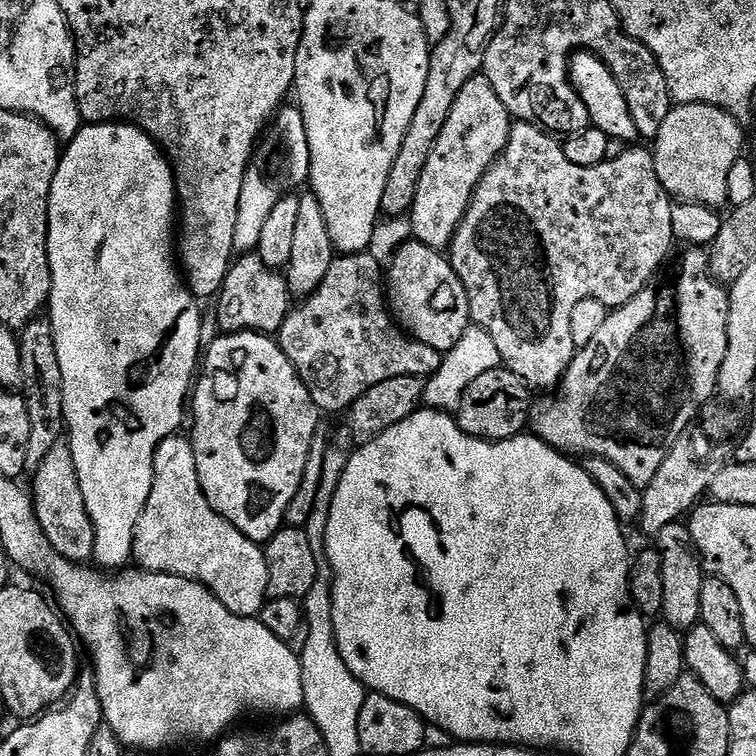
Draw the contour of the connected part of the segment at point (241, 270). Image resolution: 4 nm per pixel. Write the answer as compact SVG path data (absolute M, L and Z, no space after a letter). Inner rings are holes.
M244 254L233 259L220 295L215 297L215 304L216 326L221 333L260 332L275 337L294 307L294 297L288 291L287 279L277 269L266 266L260 256Z

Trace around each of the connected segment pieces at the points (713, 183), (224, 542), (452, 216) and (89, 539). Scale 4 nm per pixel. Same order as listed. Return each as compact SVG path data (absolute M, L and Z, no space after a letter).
M676 104L672 107L670 114L666 114L666 122L662 122L662 130L658 130L651 153L658 182L662 182L662 186L673 201L701 204L717 210L723 209L728 204L726 182L730 178L730 169L734 166L734 162L742 159L743 152L740 151L744 148L744 132L740 129L740 124L741 121L737 117L731 116L725 108L718 106Z
M167 436L154 458L154 483L146 510L136 527L132 560L145 572L165 572L197 580L239 616L259 617L268 594L266 558L261 545L246 538L210 506L198 482L191 439Z
M484 75L470 78L466 86L462 86L462 94L458 94L458 102L454 102L454 110L450 110L450 118L446 118L446 126L430 154L430 162L426 162L426 170L422 170L422 179L418 182L418 194L414 198L414 206L410 213L412 235L420 244L437 250L444 250L451 245L454 234L462 222L462 218L472 205L472 196L482 178L491 170L492 163L504 153L504 147L512 133L513 117L508 115L502 98L494 91L494 86Z
M67 442L56 444L50 450L50 454L46 454L46 458L42 458L42 462L35 468L33 476L36 477L32 480L32 488L30 484L32 504L36 507L36 517L50 542L50 546L54 546L54 550L58 550L58 554L62 554L68 560L91 561L94 550L94 526L86 514L86 502L82 498L82 486L78 486L78 474L72 457L72 447Z

